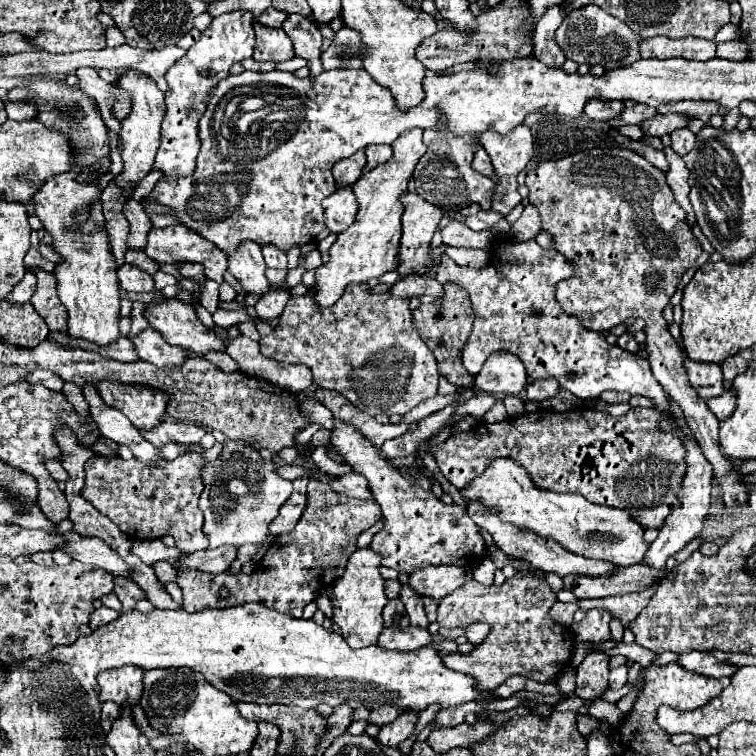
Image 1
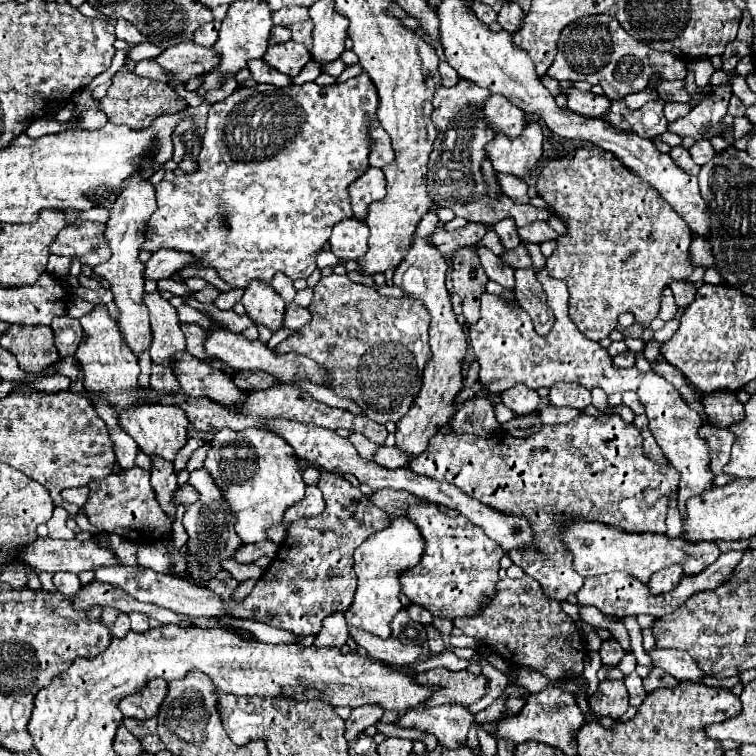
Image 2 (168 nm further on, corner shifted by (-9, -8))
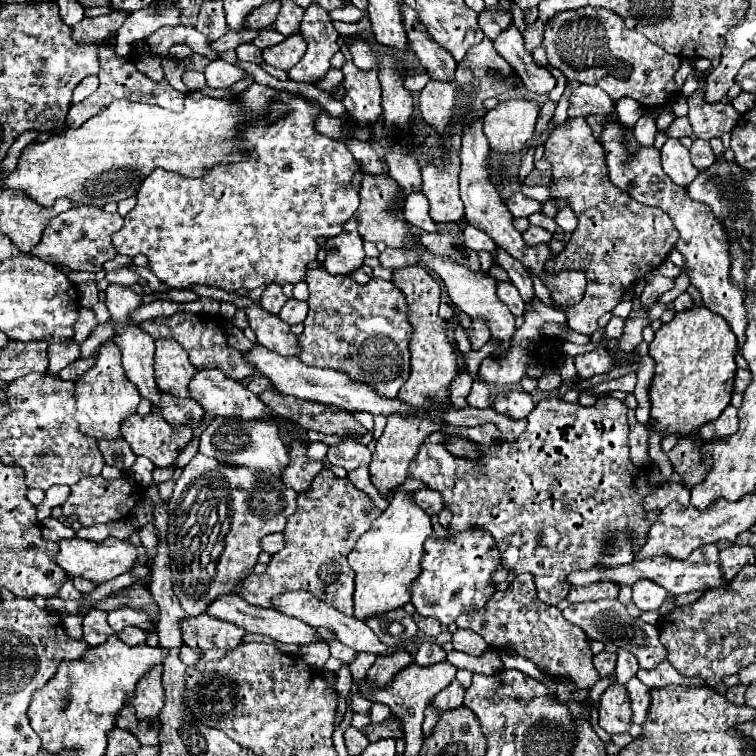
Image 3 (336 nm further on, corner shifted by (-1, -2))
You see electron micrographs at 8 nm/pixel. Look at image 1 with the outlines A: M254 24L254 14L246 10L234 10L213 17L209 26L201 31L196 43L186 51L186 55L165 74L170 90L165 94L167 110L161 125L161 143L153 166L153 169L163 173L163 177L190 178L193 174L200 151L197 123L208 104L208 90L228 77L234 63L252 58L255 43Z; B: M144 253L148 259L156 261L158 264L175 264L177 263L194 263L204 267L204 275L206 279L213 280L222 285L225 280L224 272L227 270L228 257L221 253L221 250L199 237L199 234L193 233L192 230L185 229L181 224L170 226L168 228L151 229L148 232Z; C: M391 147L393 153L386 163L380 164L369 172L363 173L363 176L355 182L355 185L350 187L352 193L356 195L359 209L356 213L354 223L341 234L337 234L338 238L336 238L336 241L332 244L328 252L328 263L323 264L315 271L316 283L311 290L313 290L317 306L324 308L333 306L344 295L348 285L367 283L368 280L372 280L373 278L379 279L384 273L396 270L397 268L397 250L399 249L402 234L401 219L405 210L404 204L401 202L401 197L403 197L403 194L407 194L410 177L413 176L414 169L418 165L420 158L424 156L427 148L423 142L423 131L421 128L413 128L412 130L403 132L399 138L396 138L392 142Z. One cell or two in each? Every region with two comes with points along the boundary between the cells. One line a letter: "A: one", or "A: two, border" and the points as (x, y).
A: one
B: one
C: one

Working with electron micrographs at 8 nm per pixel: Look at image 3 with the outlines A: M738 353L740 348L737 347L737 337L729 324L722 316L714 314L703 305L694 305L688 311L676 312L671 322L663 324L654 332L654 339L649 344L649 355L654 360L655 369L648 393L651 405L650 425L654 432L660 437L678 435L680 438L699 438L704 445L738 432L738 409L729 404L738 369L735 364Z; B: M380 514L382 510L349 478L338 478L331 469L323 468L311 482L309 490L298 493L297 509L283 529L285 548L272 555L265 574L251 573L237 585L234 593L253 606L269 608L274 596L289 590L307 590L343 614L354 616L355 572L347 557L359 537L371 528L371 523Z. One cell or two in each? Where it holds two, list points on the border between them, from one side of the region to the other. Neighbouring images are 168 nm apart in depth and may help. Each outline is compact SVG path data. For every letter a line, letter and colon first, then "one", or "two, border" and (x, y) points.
A: two, border (729, 404), (714, 419), (705, 423), (698, 430), (698, 437)
B: one

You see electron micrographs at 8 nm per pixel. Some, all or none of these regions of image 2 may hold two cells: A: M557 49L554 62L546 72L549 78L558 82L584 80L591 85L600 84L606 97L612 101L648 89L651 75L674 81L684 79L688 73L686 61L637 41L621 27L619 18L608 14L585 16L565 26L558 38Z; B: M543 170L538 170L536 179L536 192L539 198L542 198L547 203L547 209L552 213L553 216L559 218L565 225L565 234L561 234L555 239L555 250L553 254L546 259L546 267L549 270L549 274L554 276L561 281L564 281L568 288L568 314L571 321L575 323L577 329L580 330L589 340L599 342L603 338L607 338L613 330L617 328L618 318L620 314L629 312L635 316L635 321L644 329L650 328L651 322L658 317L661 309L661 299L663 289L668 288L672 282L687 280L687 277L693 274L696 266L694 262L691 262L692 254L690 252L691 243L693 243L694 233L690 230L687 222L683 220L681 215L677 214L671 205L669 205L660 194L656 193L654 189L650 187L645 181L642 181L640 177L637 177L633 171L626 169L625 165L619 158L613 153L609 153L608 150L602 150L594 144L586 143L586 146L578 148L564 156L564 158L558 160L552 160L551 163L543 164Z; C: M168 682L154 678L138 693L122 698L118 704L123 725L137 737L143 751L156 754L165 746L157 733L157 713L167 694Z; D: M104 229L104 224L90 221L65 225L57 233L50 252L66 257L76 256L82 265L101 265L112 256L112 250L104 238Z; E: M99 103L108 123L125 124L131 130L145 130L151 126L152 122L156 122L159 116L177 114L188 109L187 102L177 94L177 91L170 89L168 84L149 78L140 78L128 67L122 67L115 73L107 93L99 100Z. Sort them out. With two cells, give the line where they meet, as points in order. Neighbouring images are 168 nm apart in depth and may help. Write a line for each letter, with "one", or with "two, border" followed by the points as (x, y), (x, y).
A: one
B: one
C: two, border (124, 717), (140, 718), (155, 717)
D: one
E: one

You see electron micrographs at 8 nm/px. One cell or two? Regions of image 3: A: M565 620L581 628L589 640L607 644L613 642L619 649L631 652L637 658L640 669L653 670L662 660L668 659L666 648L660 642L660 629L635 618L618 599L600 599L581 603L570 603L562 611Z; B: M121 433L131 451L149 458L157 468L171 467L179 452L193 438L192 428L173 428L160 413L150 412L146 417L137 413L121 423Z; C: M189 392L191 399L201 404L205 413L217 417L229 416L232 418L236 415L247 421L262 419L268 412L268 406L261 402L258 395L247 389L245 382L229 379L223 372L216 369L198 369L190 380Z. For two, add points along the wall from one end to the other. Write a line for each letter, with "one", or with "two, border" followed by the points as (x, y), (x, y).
A: one
B: one
C: one

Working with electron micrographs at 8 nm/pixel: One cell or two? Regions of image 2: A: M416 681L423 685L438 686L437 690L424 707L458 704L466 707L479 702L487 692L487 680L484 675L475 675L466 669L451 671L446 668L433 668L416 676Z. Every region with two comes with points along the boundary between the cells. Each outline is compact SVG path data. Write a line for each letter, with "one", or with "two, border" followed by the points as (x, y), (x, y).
A: one

